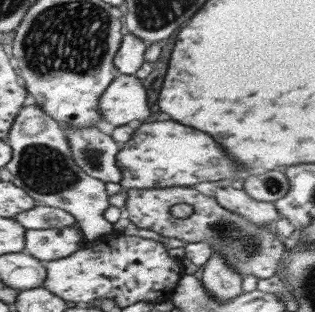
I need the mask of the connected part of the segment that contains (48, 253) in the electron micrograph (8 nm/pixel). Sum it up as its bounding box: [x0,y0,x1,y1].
[25,228,86,263]

